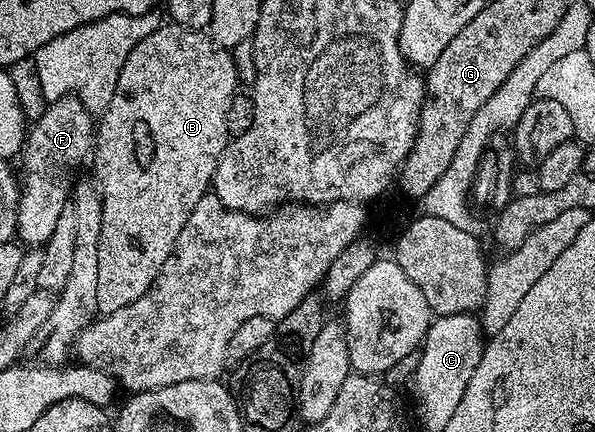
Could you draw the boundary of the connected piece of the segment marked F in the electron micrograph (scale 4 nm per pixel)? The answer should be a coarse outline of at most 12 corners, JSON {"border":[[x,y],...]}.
{"border":[[76,97],[28,128],[17,234],[37,247],[70,206],[95,119]]}

